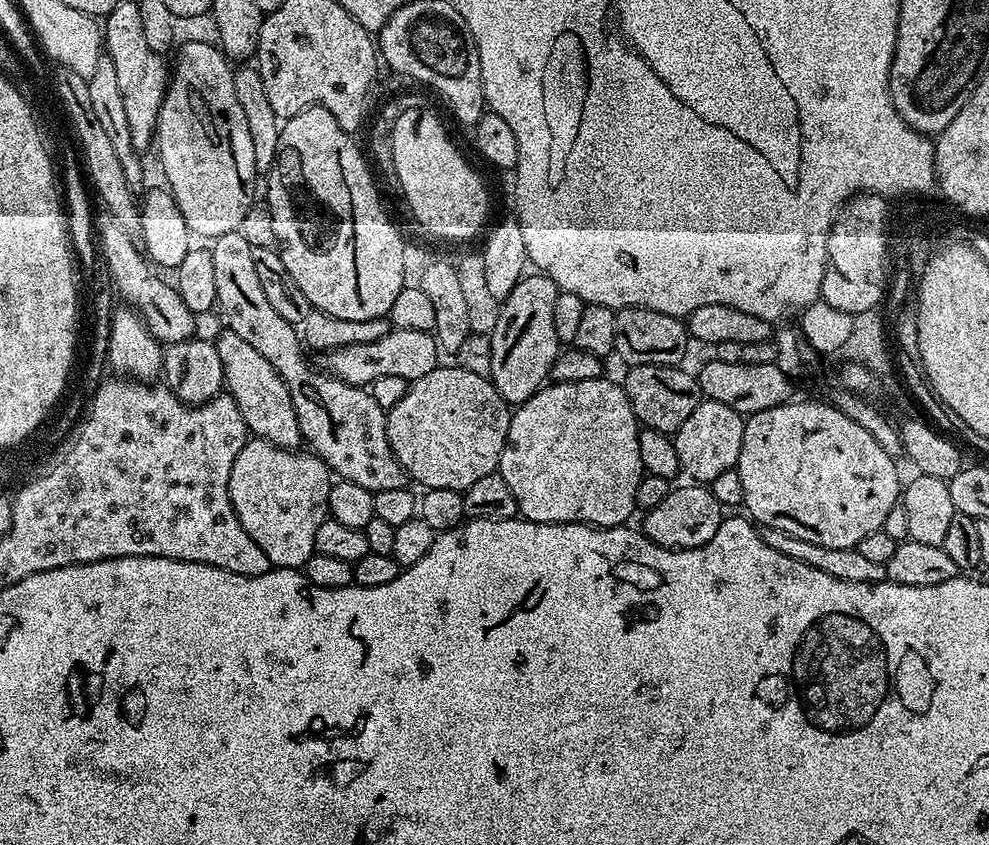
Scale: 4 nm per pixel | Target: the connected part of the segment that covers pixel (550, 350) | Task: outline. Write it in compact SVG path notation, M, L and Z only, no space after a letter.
M525 274L499 305L496 325L490 329L490 379L498 394L510 406L525 404L537 390L543 388L552 375L552 367L562 351L554 330L554 302L558 291L550 277Z

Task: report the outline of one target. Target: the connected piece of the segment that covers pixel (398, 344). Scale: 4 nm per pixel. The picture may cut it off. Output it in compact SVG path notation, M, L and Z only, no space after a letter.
M392 328L382 338L378 338L378 342L333 348L323 357L323 367L342 382L370 386L378 378L406 378L410 382L422 378L437 368L436 356L438 345L433 333Z

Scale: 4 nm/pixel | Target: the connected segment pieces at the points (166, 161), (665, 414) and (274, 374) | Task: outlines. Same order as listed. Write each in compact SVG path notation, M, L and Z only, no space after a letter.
M192 40L189 44L181 43L176 56L176 68L171 69L170 79L168 82L168 93L164 96L162 102L162 110L158 114L158 122L156 123L156 138L154 141L155 151L160 151L160 168L164 171L166 187L172 196L178 202L178 210L182 210L182 218L186 218L186 226L197 237L208 236L207 238L215 238L222 234L230 234L239 229L242 218L246 218L246 210L250 210L250 206L257 199L256 196L256 179L258 173L256 171L256 163L254 162L254 145L250 143L250 130L246 126L246 114L242 114L242 105L238 102L238 97L234 95L234 71L233 65L227 56L215 43L207 44L204 40Z
M634 364L622 377L624 393L630 398L637 421L645 428L674 434L694 414L702 399L700 381L695 375L687 372L684 366L650 366Z
M227 327L221 332L220 337L215 337L214 343L218 358L222 358L224 388L227 395L234 398L245 428L253 437L268 440L279 448L299 449L302 437L298 414L294 414L294 402L290 402L290 390L286 390L286 382L282 382L278 370L274 370L274 366L270 366L270 362L266 362L266 358L262 358L262 354L250 346L250 342L238 338L238 334Z

